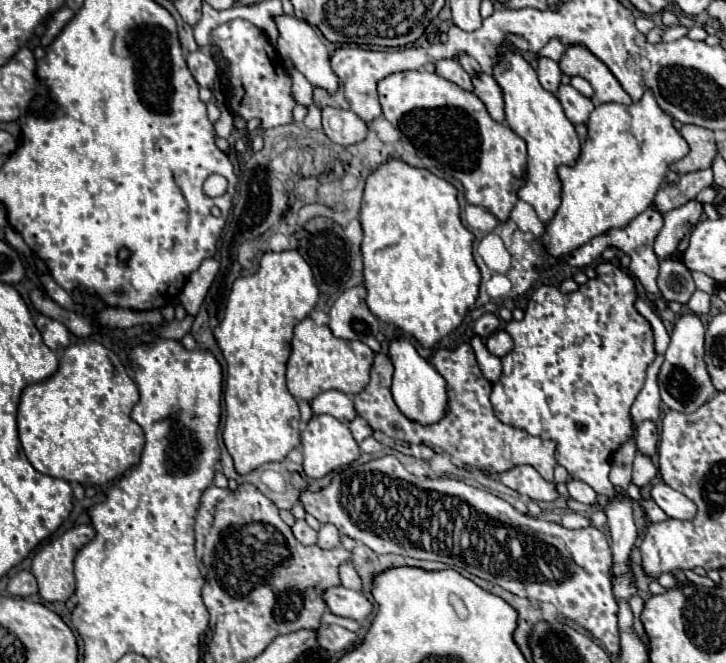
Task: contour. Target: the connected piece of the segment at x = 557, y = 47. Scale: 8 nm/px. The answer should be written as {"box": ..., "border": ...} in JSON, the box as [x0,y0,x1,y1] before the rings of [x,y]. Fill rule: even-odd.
{"box":[538,38,566,60],"border":[[[552,38],[552,40],[538,52],[538,56],[548,56],[548,58],[552,58],[552,60],[560,60],[560,58],[564,56],[564,52],[566,52],[566,46],[564,46],[560,40]]]}

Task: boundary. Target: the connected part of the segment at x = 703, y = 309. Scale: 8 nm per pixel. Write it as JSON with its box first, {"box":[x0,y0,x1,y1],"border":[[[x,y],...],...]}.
{"box":[686,290,710,314],"border":[[[696,290],[686,306],[694,314],[708,314],[708,310],[710,310],[710,294]]]}

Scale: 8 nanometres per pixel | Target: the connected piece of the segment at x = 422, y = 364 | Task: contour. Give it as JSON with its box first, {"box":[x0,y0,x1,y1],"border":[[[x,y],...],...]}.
{"box":[388,338,446,424],"border":[[[394,338],[388,346],[390,360],[394,364],[394,380],[392,380],[392,396],[398,408],[416,422],[422,424],[434,424],[444,416],[446,412],[446,382],[444,378],[434,370],[430,362],[426,362],[414,344],[408,338]]]}

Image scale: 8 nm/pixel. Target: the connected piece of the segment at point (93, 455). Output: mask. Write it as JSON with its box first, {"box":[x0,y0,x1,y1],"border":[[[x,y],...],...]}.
{"box":[18,342,144,484],"border":[[[80,342],[64,350],[60,368],[48,380],[30,384],[22,390],[18,404],[18,434],[30,464],[48,476],[78,484],[106,484],[122,476],[140,460],[144,446],[142,428],[132,422],[130,412],[138,400],[138,388],[129,376],[116,374],[108,350],[100,342]]]}

